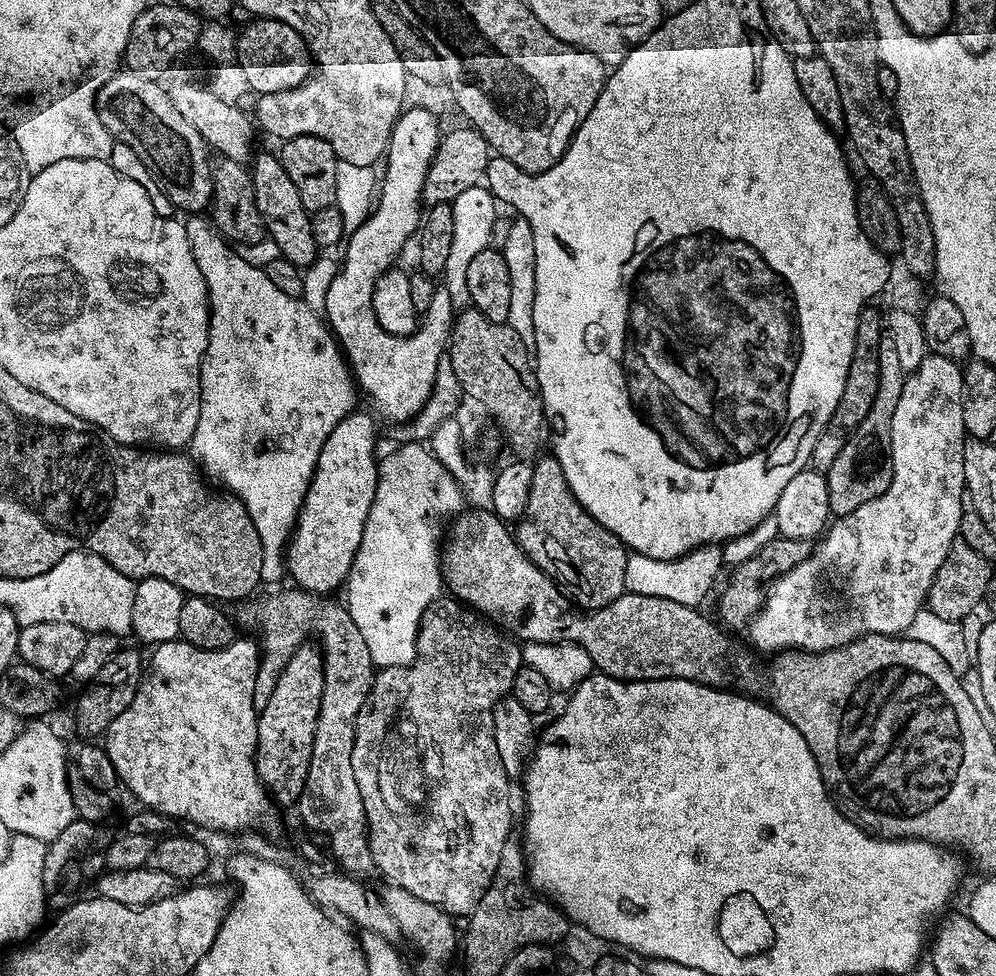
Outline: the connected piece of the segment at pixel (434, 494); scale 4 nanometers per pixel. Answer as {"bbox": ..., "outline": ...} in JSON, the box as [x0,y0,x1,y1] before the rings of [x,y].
{"bbox":[346,446,465,669],"outline":[[[396,446],[393,452],[385,460],[381,459],[378,464],[378,475],[376,478],[376,493],[374,502],[370,506],[370,514],[364,523],[362,534],[358,537],[358,543],[355,547],[356,557],[352,563],[352,569],[346,581],[348,588],[348,600],[346,607],[350,618],[354,618],[354,623],[358,625],[358,631],[362,633],[362,638],[366,638],[366,647],[370,649],[370,658],[377,669],[381,668],[405,668],[407,664],[412,664],[416,657],[416,635],[420,629],[420,619],[424,611],[432,605],[432,601],[437,599],[442,592],[442,573],[440,570],[440,554],[442,551],[442,532],[440,536],[440,519],[443,516],[452,518],[465,507],[465,493],[462,491],[458,481],[451,476],[450,470],[439,461],[438,457],[424,446]]]}

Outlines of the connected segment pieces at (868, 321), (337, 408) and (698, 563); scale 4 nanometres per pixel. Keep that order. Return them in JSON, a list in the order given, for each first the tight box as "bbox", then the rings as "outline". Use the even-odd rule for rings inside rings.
[{"bbox":[811,306,882,474],"outline":[[[865,306],[858,318],[858,330],[854,338],[854,354],[850,358],[850,366],[846,374],[846,386],[844,387],[845,398],[841,400],[836,413],[832,415],[830,430],[820,433],[819,438],[814,442],[812,451],[811,467],[816,471],[826,474],[830,466],[834,466],[834,458],[838,458],[838,450],[842,450],[846,436],[846,430],[852,430],[859,423],[868,409],[869,401],[864,398],[871,398],[876,394],[878,387],[878,346],[882,337],[882,316],[872,309],[872,306]],[[851,396],[864,396],[863,400],[851,400]]]},{"bbox":[186,215,357,562],"outline":[[[189,215],[186,220],[186,227],[192,253],[198,262],[198,270],[202,270],[202,278],[208,287],[208,306],[211,309],[208,313],[208,346],[204,351],[204,360],[200,363],[200,413],[198,414],[196,433],[192,436],[190,452],[199,461],[202,468],[202,463],[204,463],[205,469],[203,468],[203,471],[205,473],[208,471],[210,475],[217,476],[229,488],[225,489],[235,499],[243,503],[244,509],[250,514],[250,518],[262,538],[264,559],[272,562],[272,560],[278,559],[279,556],[281,559],[285,555],[292,530],[296,526],[296,518],[299,516],[300,508],[304,504],[304,495],[308,493],[308,483],[311,482],[312,476],[316,473],[318,454],[322,450],[326,438],[330,438],[334,426],[338,426],[338,422],[345,420],[353,409],[357,407],[357,393],[352,391],[352,376],[343,351],[337,350],[335,347],[333,347],[334,349],[316,348],[313,352],[308,349],[312,344],[312,335],[326,328],[323,319],[320,319],[321,321],[312,320],[315,316],[318,316],[317,309],[309,306],[303,298],[284,296],[282,290],[278,290],[278,286],[274,286],[274,282],[268,280],[263,267],[257,266],[255,268],[255,263],[240,264],[240,268],[232,268],[232,272],[224,272],[224,268],[220,268],[220,264],[224,264],[224,256],[220,256],[220,252],[224,252],[224,243],[226,241],[203,215]],[[220,284],[232,284],[232,288],[224,288],[224,292],[216,292],[216,288],[220,288]]]},{"bbox":[626,543,725,606],"outline":[[[715,543],[705,544],[685,552],[675,560],[661,562],[658,558],[650,558],[641,552],[632,552],[626,562],[627,587],[638,594],[646,594],[652,598],[670,598],[670,602],[682,602],[693,606],[699,605],[700,599],[712,588],[720,568],[725,563],[721,549]]]}]

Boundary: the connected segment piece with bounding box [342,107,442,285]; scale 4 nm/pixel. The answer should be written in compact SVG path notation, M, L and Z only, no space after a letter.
M410 108L401 111L400 119L392 125L392 136L388 139L386 153L388 173L385 176L383 173L378 184L380 206L376 206L366 221L351 233L346 242L348 250L342 254L342 264L352 264L352 260L364 260L364 264L372 268L372 272L368 272L368 281L373 285L381 274L393 267L392 259L395 261L401 255L403 245L421 227L424 194L422 182L442 135L442 127L440 128L434 113L427 112L424 108Z

